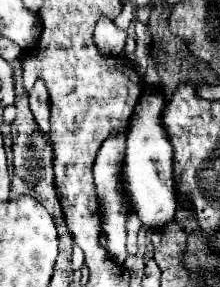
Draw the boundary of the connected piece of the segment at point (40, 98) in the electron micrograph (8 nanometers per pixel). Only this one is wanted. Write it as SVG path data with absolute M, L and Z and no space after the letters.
M38 81L30 91L30 109L42 133L48 133L50 131L50 103L48 103L48 91L42 81Z

